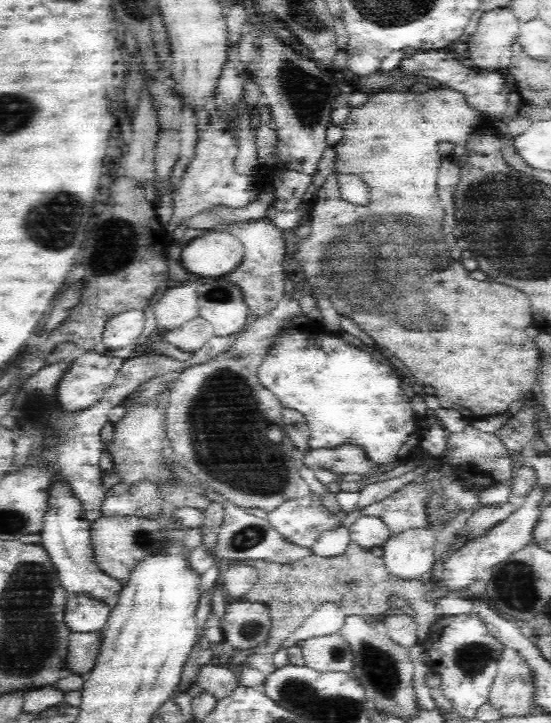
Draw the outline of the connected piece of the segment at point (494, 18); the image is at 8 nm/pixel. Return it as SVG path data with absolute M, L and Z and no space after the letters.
M496 8L486 12L480 18L478 30L468 40L468 54L470 64L478 70L498 72L506 80L506 72L510 72L510 58L512 58L512 44L518 36L518 20L514 10Z

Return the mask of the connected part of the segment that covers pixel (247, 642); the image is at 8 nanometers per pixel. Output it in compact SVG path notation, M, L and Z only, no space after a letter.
M244 600L230 602L220 626L224 634L222 642L228 652L262 646L272 630L268 608L264 604Z

